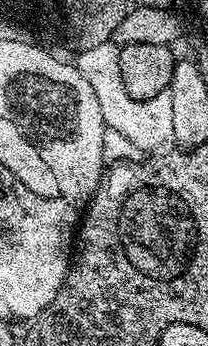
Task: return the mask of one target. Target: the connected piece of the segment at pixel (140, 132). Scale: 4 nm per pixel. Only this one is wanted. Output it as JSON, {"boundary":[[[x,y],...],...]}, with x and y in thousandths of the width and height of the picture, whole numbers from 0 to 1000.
{"boundary":[[[543,116],[476,127],[462,139],[409,139],[389,153],[365,168],[375,205],[404,231],[423,231],[423,243],[442,243],[442,266],[462,266],[462,289],[481,289],[481,324],[524,373],[582,382],[692,439],[760,439],[837,410],[827,277],[813,260],[726,283],[639,283],[615,254],[596,254],[596,231],[577,220],[577,133]]]}

